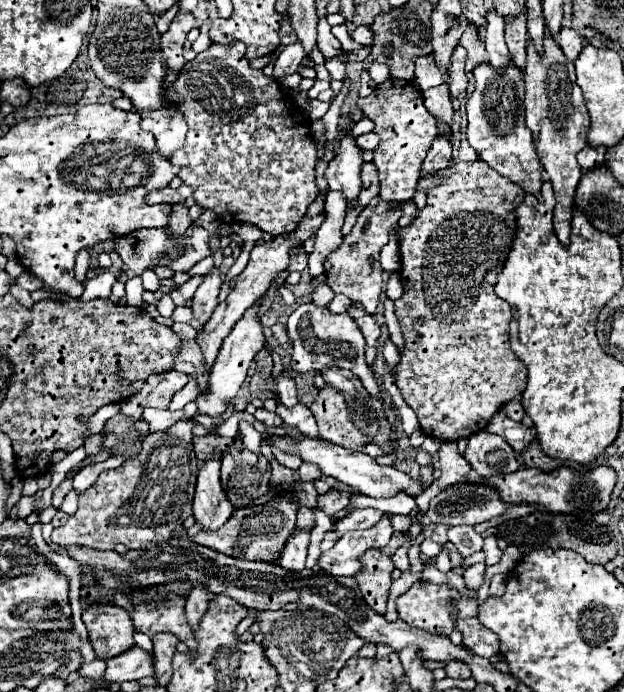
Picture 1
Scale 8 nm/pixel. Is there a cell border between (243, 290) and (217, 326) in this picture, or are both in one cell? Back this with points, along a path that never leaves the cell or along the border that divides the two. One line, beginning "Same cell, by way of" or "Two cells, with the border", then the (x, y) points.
Same cell, by way of (221, 327)

